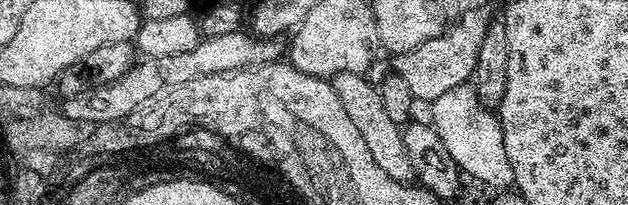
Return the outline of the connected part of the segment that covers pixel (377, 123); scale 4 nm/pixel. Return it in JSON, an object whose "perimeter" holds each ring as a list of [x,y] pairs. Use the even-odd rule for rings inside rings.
{"perimeter":[[[337,73],[331,78],[331,84],[339,103],[343,105],[343,111],[347,111],[347,116],[351,118],[359,135],[363,135],[363,143],[367,143],[375,163],[379,163],[380,169],[387,171],[387,175],[391,175],[396,181],[412,182],[413,168],[407,149],[403,147],[401,129],[387,115],[380,88],[376,84],[372,85],[367,78],[360,73]]]}

